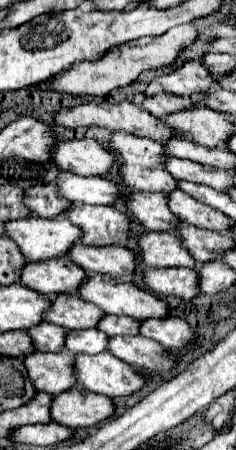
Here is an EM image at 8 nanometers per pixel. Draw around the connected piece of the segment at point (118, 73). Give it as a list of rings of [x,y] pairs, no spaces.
[[[189,22],[189,24],[181,24],[171,28],[165,36],[157,36],[157,38],[141,38],[129,44],[123,44],[119,48],[113,48],[111,52],[107,52],[101,60],[97,62],[79,62],[73,64],[73,68],[69,68],[67,72],[61,72],[59,76],[53,76],[51,86],[57,92],[67,92],[67,94],[93,94],[93,96],[107,96],[111,90],[115,88],[123,88],[129,86],[131,82],[135,82],[143,72],[149,70],[159,70],[159,68],[167,68],[173,66],[177,62],[177,56],[181,56],[181,52],[185,52],[195,40],[199,38],[197,28]]]

